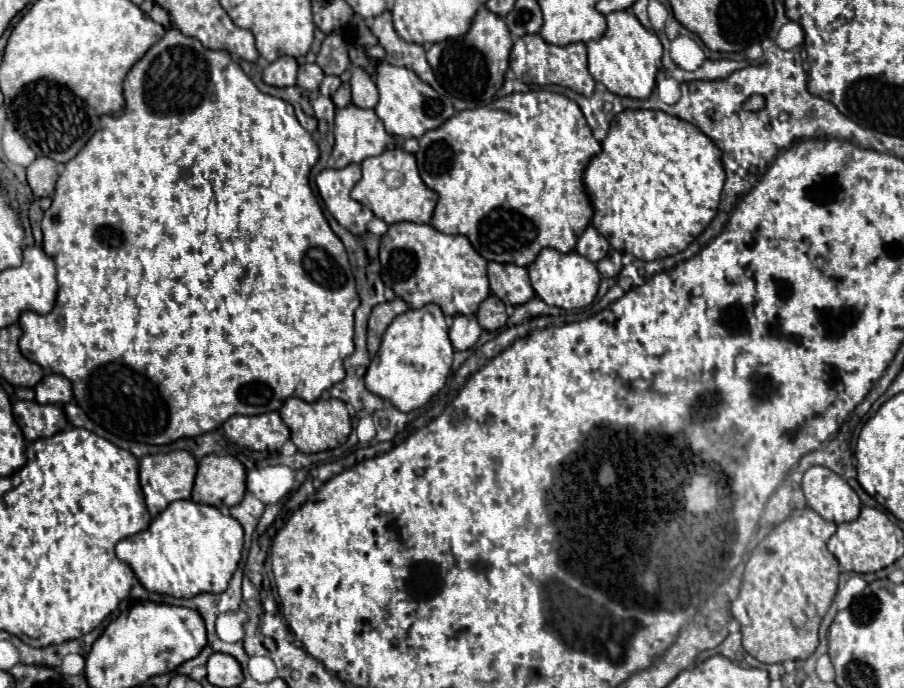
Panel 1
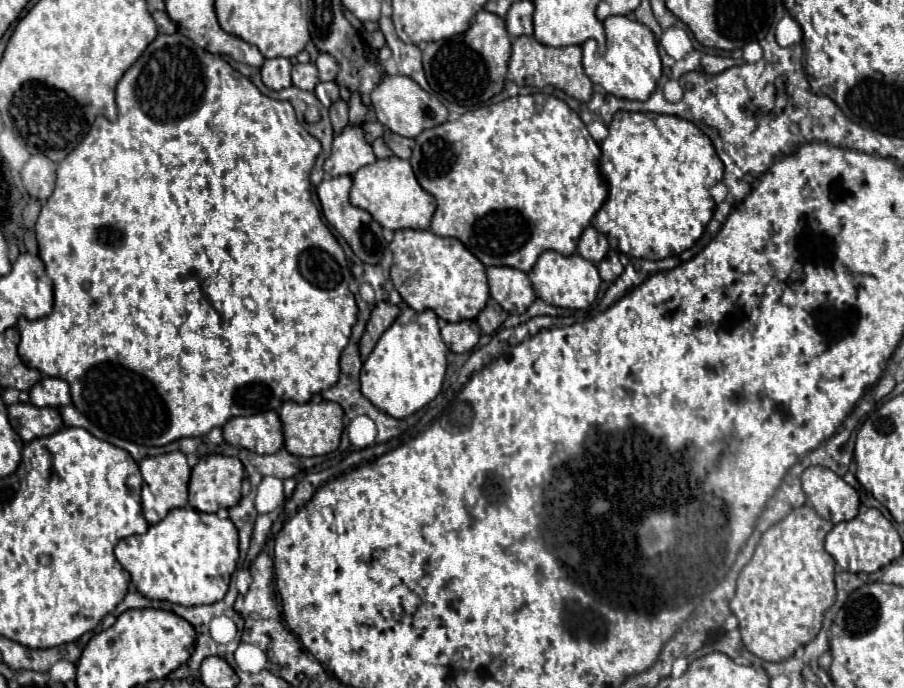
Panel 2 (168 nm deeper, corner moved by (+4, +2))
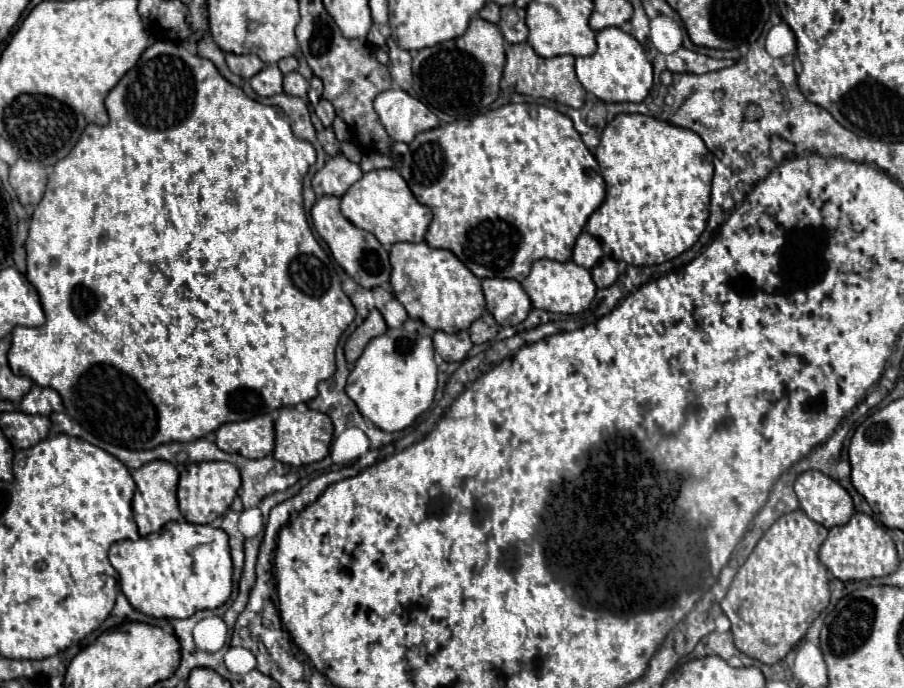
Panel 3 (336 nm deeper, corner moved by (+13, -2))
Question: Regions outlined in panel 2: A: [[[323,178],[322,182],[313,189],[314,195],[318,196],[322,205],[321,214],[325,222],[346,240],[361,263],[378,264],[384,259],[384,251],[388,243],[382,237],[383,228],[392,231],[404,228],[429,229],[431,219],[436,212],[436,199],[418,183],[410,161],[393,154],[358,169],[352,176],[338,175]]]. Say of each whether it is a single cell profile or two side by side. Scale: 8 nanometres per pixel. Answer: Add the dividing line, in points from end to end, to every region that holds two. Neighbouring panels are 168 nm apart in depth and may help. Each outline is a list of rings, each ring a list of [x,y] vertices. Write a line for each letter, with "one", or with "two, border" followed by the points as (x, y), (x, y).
A: two, border (351, 176), (352, 183), (348, 193), (349, 202), (363, 208), (383, 227)

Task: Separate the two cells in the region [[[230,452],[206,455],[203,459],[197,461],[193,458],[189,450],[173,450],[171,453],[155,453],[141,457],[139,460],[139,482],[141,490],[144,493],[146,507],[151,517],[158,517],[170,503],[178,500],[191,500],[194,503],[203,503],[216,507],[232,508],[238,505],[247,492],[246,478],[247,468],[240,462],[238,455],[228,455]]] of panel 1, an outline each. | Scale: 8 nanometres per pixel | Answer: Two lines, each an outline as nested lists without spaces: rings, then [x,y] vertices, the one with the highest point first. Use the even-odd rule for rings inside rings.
[[[173,450],[171,453],[155,453],[140,458],[139,482],[151,517],[158,517],[170,503],[191,500],[197,462],[189,450]]]
[[[230,452],[206,455],[197,462],[197,472],[195,476],[194,486],[191,491],[191,501],[194,503],[203,503],[216,507],[232,508],[238,505],[247,492],[246,478],[247,468],[240,462],[238,455],[228,455]]]

